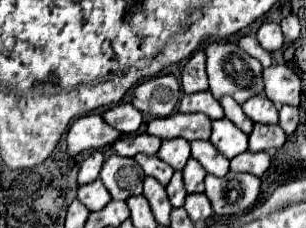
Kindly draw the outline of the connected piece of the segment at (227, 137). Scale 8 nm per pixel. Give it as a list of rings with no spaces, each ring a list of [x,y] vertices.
[[[229,119],[213,121],[213,133],[211,143],[227,157],[233,159],[235,155],[247,151],[247,135],[237,129]]]

